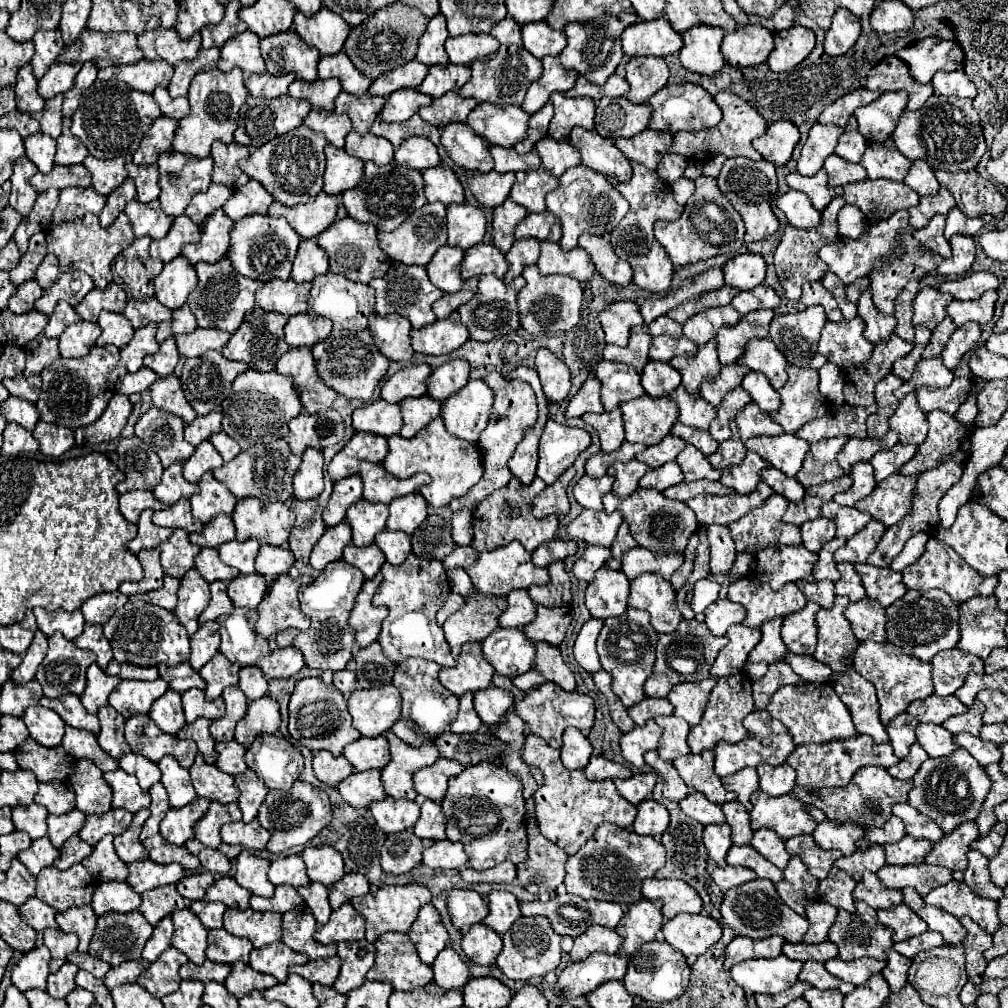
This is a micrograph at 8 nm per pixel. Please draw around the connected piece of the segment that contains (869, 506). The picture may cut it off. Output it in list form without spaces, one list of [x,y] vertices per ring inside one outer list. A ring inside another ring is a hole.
[[[892,475],[884,483],[878,483],[874,491],[856,503],[858,511],[870,513],[884,527],[896,525],[910,511],[910,497],[916,485],[912,475]]]

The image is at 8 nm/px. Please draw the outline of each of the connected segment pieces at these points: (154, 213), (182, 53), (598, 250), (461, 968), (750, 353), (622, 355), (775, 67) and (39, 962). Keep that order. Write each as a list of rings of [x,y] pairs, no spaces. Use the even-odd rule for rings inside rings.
[[[158,199],[150,203],[140,203],[140,201],[130,201],[124,207],[124,213],[128,215],[134,235],[136,237],[152,237],[152,239],[162,239],[166,237],[164,233],[164,213],[160,213],[160,203]]]
[[[152,29],[138,35],[138,47],[150,61],[162,59],[170,65],[178,65],[180,61],[192,61],[196,57],[200,49],[200,35],[196,33],[196,37],[180,41],[174,29]]]
[[[584,235],[580,237],[578,245],[592,257],[596,271],[608,279],[614,285],[630,285],[632,283],[632,267],[628,265],[628,261],[620,259],[610,241],[604,237],[596,237],[596,235]]]
[[[446,947],[438,953],[432,971],[434,971],[434,983],[442,989],[460,989],[470,979],[466,963],[452,947]]]
[[[770,339],[750,341],[748,349],[740,357],[740,363],[750,367],[752,371],[764,373],[776,391],[788,381],[788,361]]]
[[[632,333],[630,343],[626,347],[616,347],[616,345],[606,345],[604,357],[608,361],[620,361],[626,365],[632,365],[638,373],[644,371],[646,363],[650,361],[648,351],[652,347],[652,337],[646,333]]]
[[[794,25],[786,31],[778,31],[774,33],[774,51],[768,57],[768,67],[776,73],[780,71],[788,71],[792,67],[796,67],[798,63],[802,63],[816,45],[816,35],[814,31]]]
[[[44,945],[24,953],[12,969],[12,983],[24,993],[28,989],[46,989],[50,975],[50,953]]]

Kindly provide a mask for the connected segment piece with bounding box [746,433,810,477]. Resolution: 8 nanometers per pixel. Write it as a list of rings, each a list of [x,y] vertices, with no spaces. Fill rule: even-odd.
[[[782,433],[776,437],[754,437],[752,441],[746,441],[746,449],[758,453],[788,477],[796,477],[796,473],[802,469],[810,445],[796,435]]]

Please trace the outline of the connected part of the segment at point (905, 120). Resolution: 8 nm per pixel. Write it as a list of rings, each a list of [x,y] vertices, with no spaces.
[[[932,95],[924,107],[910,111],[906,109],[892,135],[898,151],[910,161],[924,159],[936,171],[972,171],[986,151],[982,137],[980,117],[972,107],[972,99],[962,97],[938,97]]]

